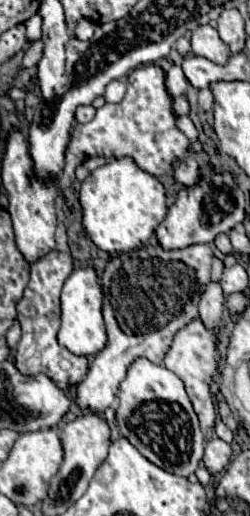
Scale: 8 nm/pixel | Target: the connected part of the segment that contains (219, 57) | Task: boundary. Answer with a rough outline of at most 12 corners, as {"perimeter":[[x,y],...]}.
{"perimeter":[[210,25],[192,33],[192,53],[226,63],[228,47]]}

